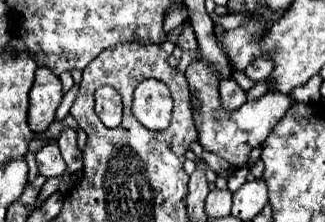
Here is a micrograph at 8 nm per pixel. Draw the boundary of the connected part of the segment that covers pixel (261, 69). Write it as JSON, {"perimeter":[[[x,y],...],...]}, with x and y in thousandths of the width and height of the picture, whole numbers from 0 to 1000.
{"perimeter":[[[782,266],[763,302],[757,302],[757,338],[775,356],[775,365],[812,365],[825,338],[831,338],[831,320],[837,320],[837,275],[825,275],[825,266]]]}

